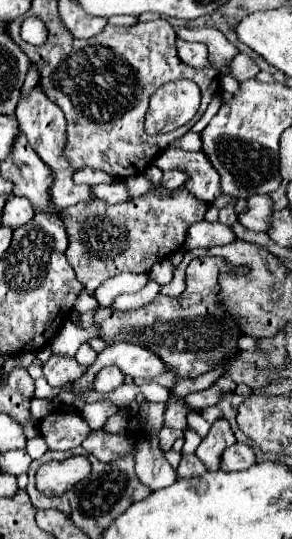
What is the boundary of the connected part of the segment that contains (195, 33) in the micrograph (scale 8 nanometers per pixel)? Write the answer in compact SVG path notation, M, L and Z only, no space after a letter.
M174 26L176 38L184 42L204 42L210 50L210 62L220 74L228 74L230 60L238 54L238 48L226 40L226 36L210 26L204 28L188 28L188 26Z

